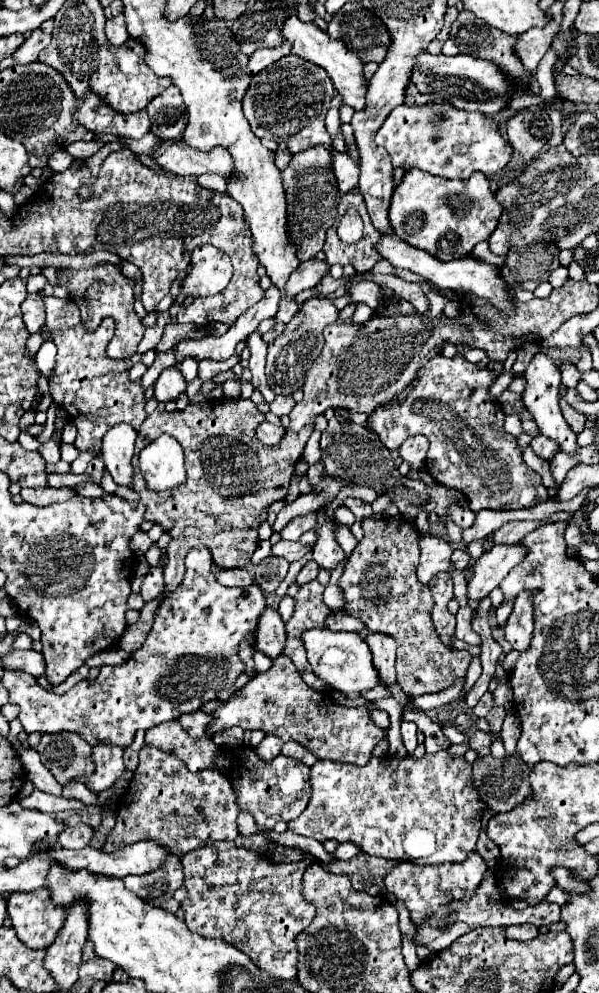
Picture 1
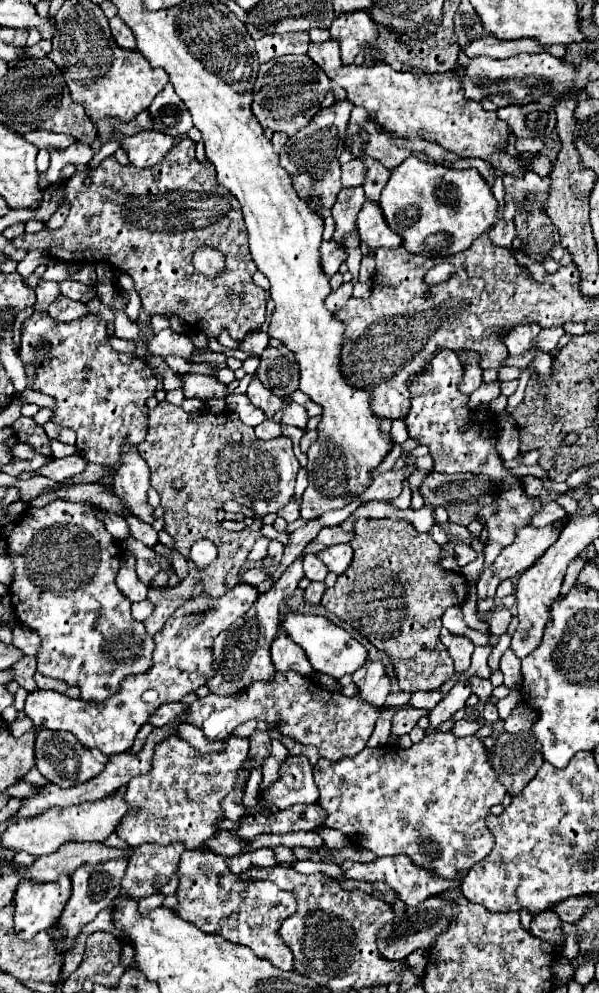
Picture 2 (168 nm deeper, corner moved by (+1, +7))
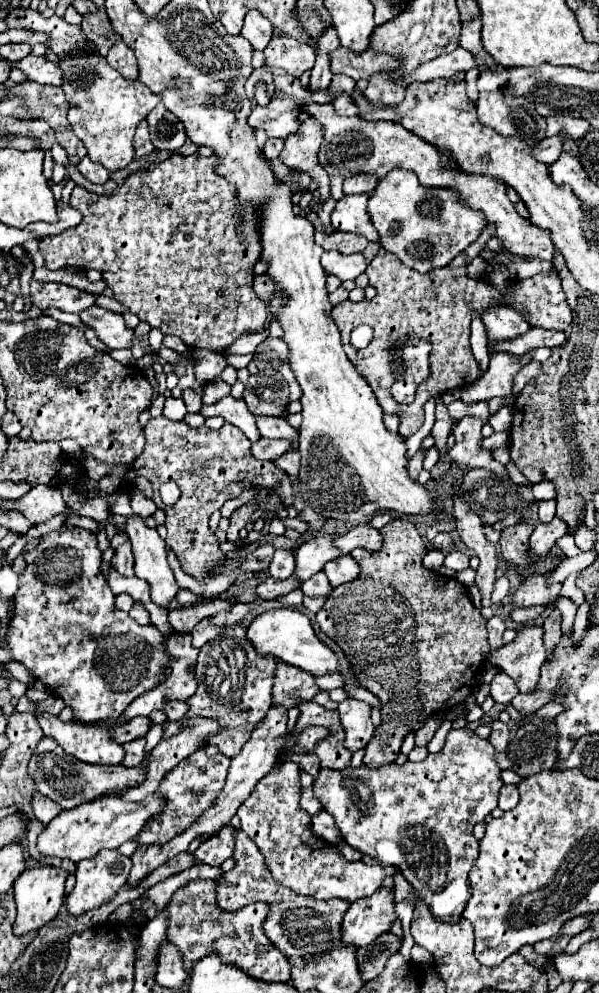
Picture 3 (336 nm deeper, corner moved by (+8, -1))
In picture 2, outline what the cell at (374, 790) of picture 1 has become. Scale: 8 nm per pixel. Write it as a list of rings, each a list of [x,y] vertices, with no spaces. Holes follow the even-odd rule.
[[[438,732],[438,734],[430,734],[424,740],[420,740],[418,744],[414,744],[408,750],[402,750],[396,744],[386,744],[380,748],[364,748],[360,754],[352,756],[352,758],[342,758],[338,762],[332,760],[324,760],[320,758],[314,766],[314,782],[320,790],[320,808],[326,812],[324,818],[324,826],[340,830],[352,844],[358,844],[360,848],[366,848],[370,852],[374,852],[376,856],[394,856],[394,854],[406,854],[416,866],[424,866],[426,870],[432,870],[434,874],[440,874],[442,878],[454,878],[458,870],[470,870],[476,862],[484,860],[492,848],[494,848],[494,838],[490,834],[490,830],[486,830],[486,816],[490,814],[490,808],[494,804],[500,804],[502,798],[506,796],[504,786],[500,786],[496,782],[496,776],[492,774],[490,764],[486,762],[486,754],[484,754],[484,744],[480,738],[476,736],[466,736],[466,738],[456,738],[452,732]]]

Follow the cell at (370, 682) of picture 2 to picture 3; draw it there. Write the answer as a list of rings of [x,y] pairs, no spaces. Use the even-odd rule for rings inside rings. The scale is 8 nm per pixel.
[[[343,700],[339,704],[339,716],[341,726],[345,730],[345,748],[349,752],[357,752],[367,746],[369,738],[373,736],[373,724],[371,724],[371,706],[359,700]]]

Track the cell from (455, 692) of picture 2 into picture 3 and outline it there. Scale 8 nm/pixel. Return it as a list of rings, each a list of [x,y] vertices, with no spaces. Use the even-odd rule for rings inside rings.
[[[445,720],[445,722],[439,726],[439,730],[435,732],[433,740],[427,744],[427,750],[429,750],[431,754],[441,752],[441,748],[445,746],[445,736],[447,736],[447,732],[449,732],[449,730],[451,730],[451,722],[449,722],[449,720]]]

